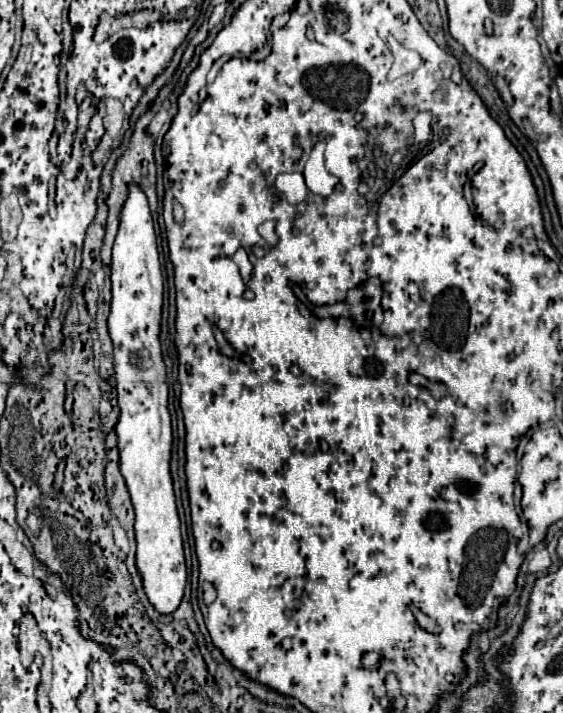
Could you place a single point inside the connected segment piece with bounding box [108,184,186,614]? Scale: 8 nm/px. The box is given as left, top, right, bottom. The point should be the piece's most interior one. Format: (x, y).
(144, 431)

